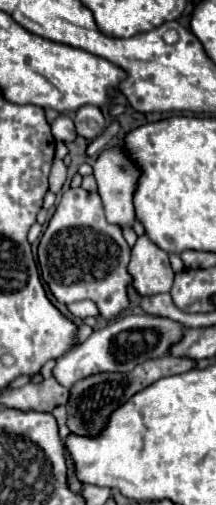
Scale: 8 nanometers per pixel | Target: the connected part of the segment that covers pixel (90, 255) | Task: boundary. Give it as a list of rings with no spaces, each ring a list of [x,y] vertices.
[[[69,188],[39,242],[39,266],[43,280],[59,302],[71,304],[77,300],[93,300],[99,306],[99,314],[111,320],[129,304],[129,252],[121,228],[105,220],[99,194],[91,194],[83,188]]]

